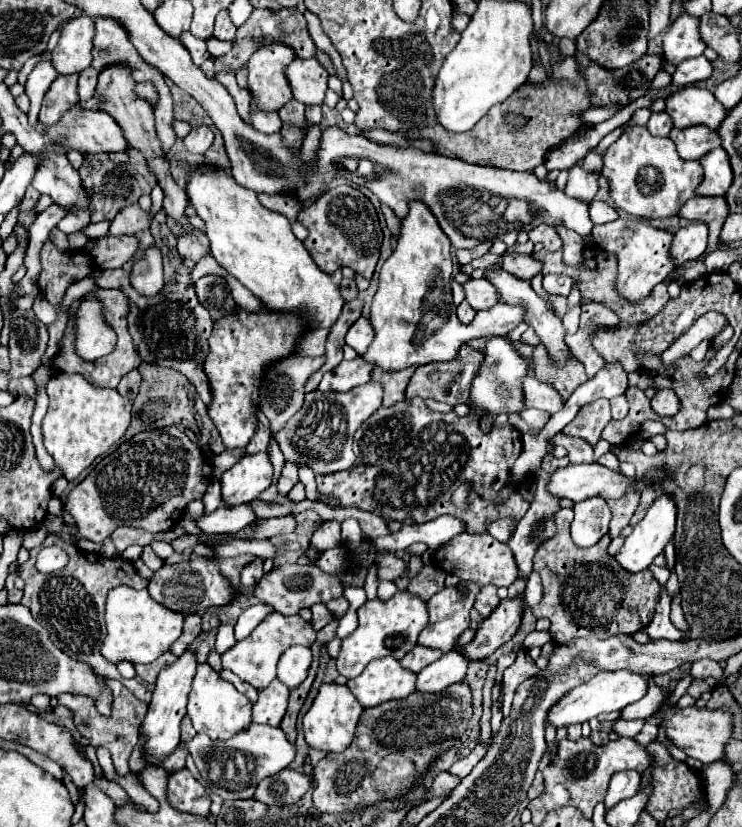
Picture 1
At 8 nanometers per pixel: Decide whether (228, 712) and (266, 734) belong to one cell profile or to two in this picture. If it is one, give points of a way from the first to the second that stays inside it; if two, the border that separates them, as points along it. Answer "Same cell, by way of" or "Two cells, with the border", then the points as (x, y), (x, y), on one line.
Two cells, with the border (197, 734), (206, 734), (214, 741), (225, 741), (234, 737), (235, 734), (244, 732), (253, 722)

